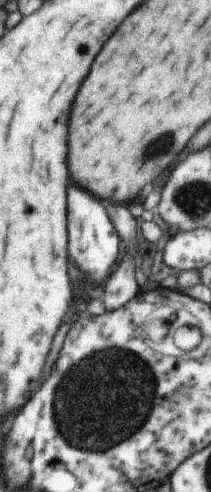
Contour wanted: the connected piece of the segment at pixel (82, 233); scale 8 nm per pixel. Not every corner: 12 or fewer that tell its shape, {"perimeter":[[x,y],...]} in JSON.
{"perimeter":[[71,186],[71,256],[105,287],[119,240],[105,206]]}

